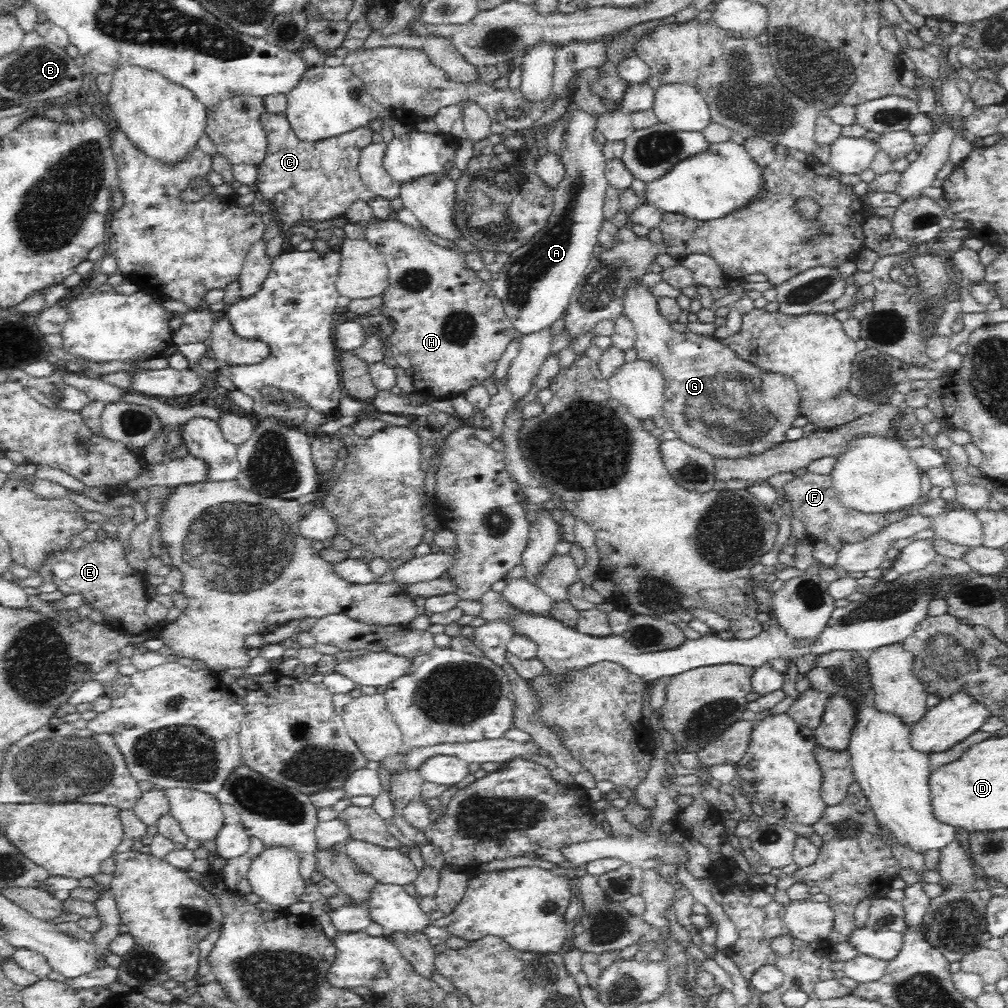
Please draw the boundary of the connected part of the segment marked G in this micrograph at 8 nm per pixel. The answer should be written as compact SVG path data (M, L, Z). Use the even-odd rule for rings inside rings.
M646 285L634 287L627 292L624 315L637 332L635 349L638 360L650 363L650 367L660 371L664 379L666 406L662 415L667 419L667 428L676 432L686 444L703 448L715 459L751 457L782 444L787 430L793 427L793 421L798 417L800 395L795 384L786 377L766 374L740 360L716 338L674 331L658 312L657 299Z

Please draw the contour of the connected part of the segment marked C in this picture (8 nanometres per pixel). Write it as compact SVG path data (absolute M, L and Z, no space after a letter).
M268 113L262 115L264 129L268 130L268 139L270 139L270 148L266 160L259 166L260 178L255 184L255 192L264 202L270 205L270 210L275 216L281 230L289 230L304 222L324 222L334 220L334 218L344 218L345 213L352 207L352 204L362 200L372 210L373 217L378 221L394 220L395 211L392 209L391 202L380 199L372 195L362 183L358 173L358 166L364 148L372 143L373 131L370 128L360 128L356 132L338 136L330 140L318 142L307 142L300 140L293 132L292 125L288 120L286 113L274 114Z

